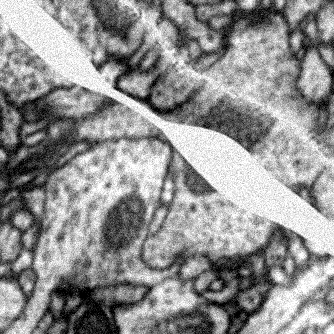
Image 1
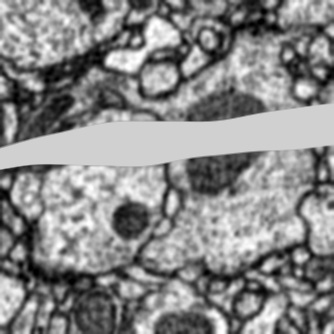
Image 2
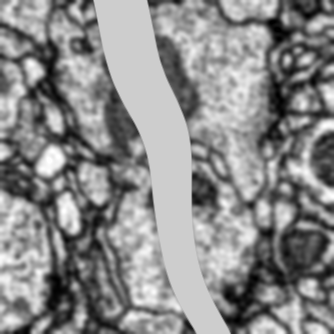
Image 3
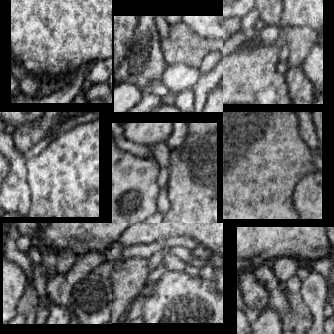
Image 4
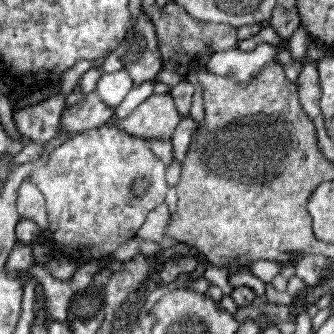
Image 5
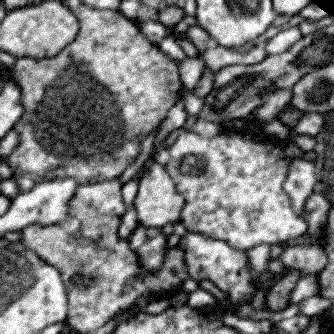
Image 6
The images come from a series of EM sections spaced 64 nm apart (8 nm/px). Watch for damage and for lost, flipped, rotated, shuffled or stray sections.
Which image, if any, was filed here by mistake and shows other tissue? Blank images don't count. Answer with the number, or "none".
none

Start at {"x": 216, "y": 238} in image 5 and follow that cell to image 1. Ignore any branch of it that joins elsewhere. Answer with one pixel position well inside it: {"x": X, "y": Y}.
{"x": 259, "y": 136}

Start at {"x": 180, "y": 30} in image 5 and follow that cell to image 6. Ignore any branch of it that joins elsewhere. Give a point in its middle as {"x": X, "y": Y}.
{"x": 99, "y": 268}

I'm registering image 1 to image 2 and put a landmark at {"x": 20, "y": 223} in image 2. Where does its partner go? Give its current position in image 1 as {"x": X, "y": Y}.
{"x": 25, "y": 228}

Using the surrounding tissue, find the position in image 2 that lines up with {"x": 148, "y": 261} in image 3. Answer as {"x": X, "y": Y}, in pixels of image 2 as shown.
{"x": 91, "y": 187}

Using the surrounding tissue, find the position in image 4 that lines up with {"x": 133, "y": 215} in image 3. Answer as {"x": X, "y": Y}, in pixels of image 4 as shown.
{"x": 127, "y": 163}

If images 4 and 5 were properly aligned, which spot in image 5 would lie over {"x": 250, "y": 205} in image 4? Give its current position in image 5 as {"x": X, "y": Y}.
{"x": 262, "y": 209}

